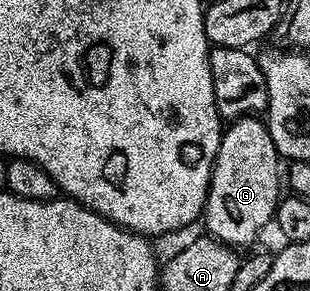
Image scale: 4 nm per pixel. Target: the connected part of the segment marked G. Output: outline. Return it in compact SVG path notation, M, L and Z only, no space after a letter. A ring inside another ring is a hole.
M252 115L229 121L222 133L220 150L210 175L205 231L235 250L242 250L245 244L252 243L265 230L266 223L269 225L273 221L278 208L278 164L280 157L276 142L272 142L265 119Z

